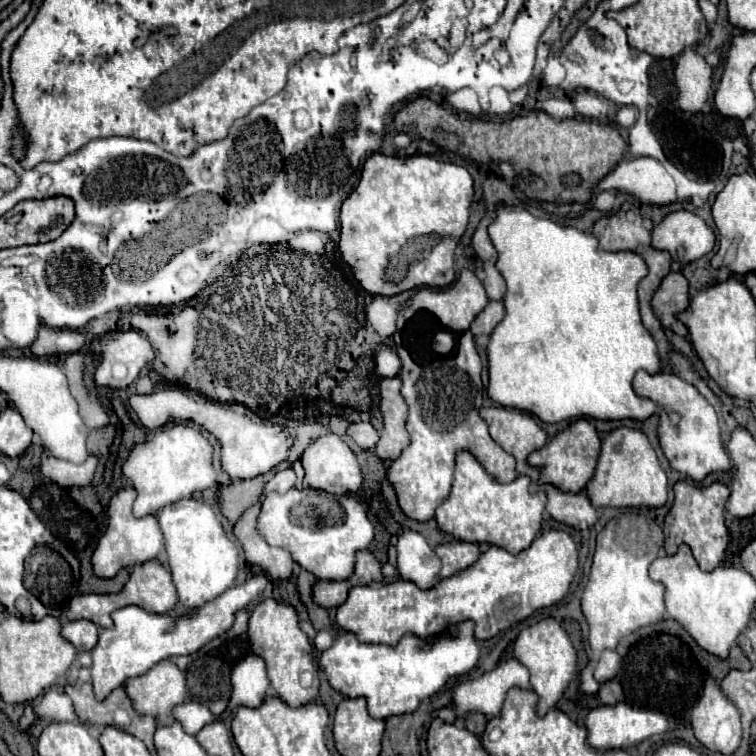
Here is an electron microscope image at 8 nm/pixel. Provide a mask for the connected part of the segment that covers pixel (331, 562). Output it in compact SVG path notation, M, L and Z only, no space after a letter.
M292 488L286 494L266 494L256 528L270 546L286 548L296 564L324 582L346 580L354 570L354 554L368 548L374 538L374 528L360 502L312 488Z

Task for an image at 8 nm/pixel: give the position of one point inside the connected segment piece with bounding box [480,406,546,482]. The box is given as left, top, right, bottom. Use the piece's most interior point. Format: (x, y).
(516, 432)

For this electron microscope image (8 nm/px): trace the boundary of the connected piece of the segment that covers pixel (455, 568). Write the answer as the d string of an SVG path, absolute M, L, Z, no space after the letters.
M456 542L456 544L442 544L436 546L436 554L442 560L442 570L440 570L440 578L452 576L454 572L460 572L462 568L468 568L470 564L474 564L474 560L478 560L480 550L476 544L468 544L468 542Z

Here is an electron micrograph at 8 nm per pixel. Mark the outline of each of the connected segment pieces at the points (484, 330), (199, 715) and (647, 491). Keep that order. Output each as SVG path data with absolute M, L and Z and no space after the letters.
M490 300L488 306L478 314L478 320L474 320L474 324L470 326L470 332L474 336L490 334L502 318L504 318L504 306L502 306L502 302Z
M198 702L180 704L178 708L174 708L172 716L182 724L184 732L192 734L192 736L196 736L206 724L210 724L214 720L212 712L208 708L204 708L202 704L198 704Z
M616 428L604 438L596 472L592 480L586 484L584 492L594 508L602 508L602 506L658 508L664 506L666 502L666 482L668 482L666 474L660 468L656 452L650 446L648 438L634 428Z

